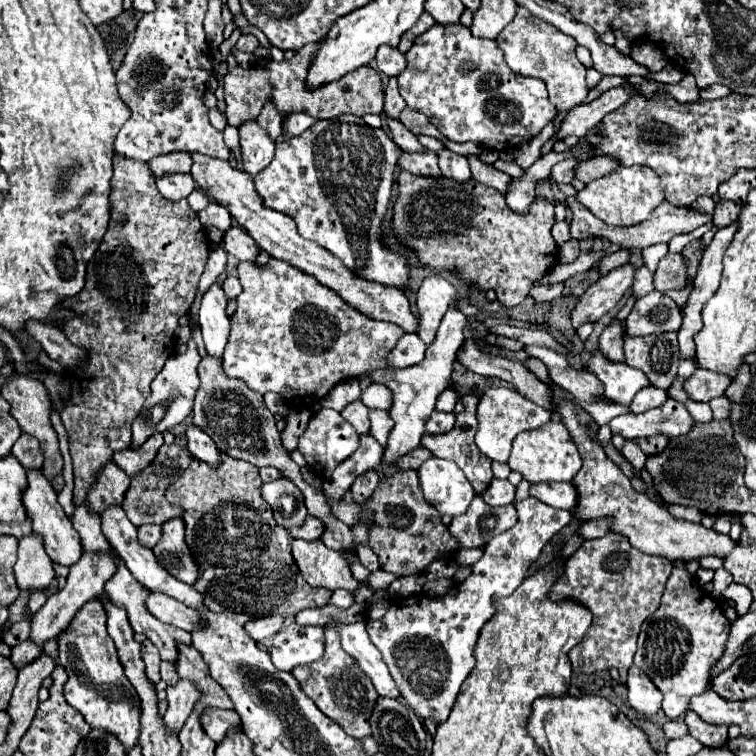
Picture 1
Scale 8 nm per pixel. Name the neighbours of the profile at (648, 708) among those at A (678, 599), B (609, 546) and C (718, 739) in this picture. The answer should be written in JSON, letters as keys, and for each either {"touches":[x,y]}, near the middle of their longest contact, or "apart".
{"A":{"touches":[651,681]},"B":{"touches":[627,669]},"C":"apart"}

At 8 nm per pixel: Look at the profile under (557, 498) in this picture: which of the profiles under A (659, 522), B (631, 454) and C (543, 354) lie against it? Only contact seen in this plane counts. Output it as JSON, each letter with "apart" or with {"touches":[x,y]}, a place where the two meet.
{"A":{"touches":[577,493]},"B":"apart","C":"apart"}

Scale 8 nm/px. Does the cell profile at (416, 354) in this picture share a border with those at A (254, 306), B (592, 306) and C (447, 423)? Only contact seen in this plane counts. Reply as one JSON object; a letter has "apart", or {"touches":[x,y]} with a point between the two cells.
{"A":{"touches":[392,349]},"B":"apart","C":"apart"}

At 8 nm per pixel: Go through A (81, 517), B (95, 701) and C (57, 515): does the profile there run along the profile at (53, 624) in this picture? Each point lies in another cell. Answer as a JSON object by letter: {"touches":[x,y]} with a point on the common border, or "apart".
{"A":{"touches":[97,550]},"B":{"touches":[75,614]},"C":{"touches":[77,560]}}

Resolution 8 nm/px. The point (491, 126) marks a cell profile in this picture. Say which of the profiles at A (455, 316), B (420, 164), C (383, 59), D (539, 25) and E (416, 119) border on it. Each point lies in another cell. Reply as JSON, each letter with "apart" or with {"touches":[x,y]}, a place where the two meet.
{"A":"apart","B":"apart","C":{"touches":[405,66]},"D":{"touches":[526,75]},"E":{"touches":[427,118]}}

